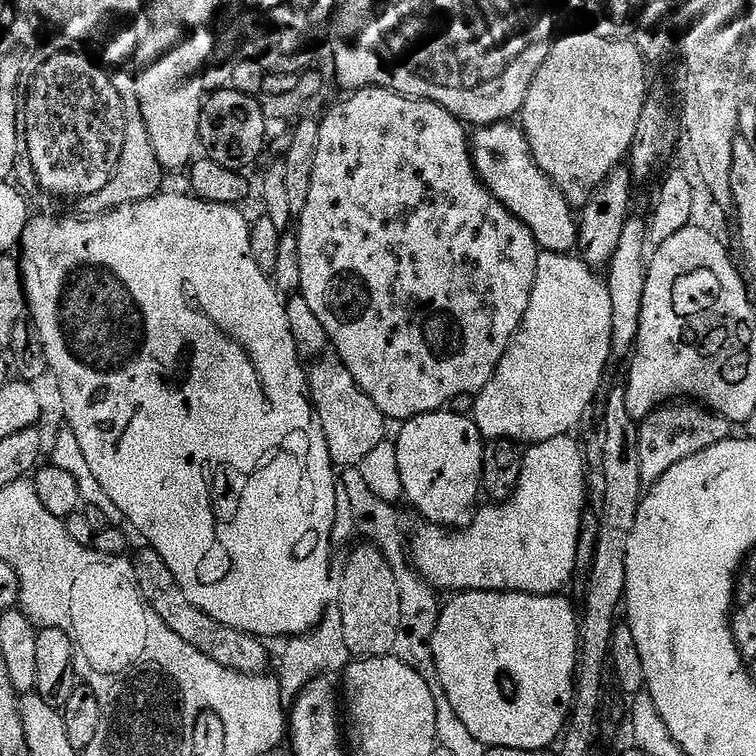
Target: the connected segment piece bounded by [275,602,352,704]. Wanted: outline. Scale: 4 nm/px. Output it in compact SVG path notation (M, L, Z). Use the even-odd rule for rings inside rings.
M335 602L325 605L324 613L315 627L300 636L287 639L285 644L278 660L275 675L279 682L281 701L286 704L292 703L309 681L332 674L328 672L343 671L352 660L351 652L343 637L340 606Z

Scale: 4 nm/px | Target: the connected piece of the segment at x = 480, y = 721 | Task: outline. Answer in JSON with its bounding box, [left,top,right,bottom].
[432,592,578,754]

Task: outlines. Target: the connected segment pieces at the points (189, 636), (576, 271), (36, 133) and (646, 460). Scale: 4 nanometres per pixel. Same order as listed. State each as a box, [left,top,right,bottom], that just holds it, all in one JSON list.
[[131,546,268,673],[470,251,611,446],[22,52,125,200],[638,402,734,486]]

